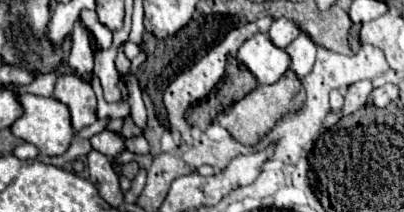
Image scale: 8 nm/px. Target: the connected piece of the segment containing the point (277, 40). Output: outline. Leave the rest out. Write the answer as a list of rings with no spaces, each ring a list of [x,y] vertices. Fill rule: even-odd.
[[[279,17],[271,23],[271,29],[269,29],[269,39],[273,45],[277,47],[287,47],[297,35],[301,33],[301,29],[291,21],[291,19],[285,19],[285,17]]]

